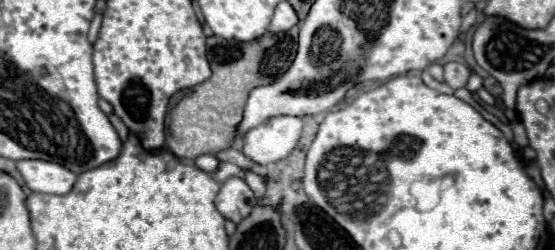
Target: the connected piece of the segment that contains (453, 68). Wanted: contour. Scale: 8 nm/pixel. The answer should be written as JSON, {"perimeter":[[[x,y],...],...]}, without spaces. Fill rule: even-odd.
{"perimeter":[[[446,63],[444,65],[444,81],[452,87],[452,89],[460,89],[466,85],[470,77],[470,69],[462,63]]]}

